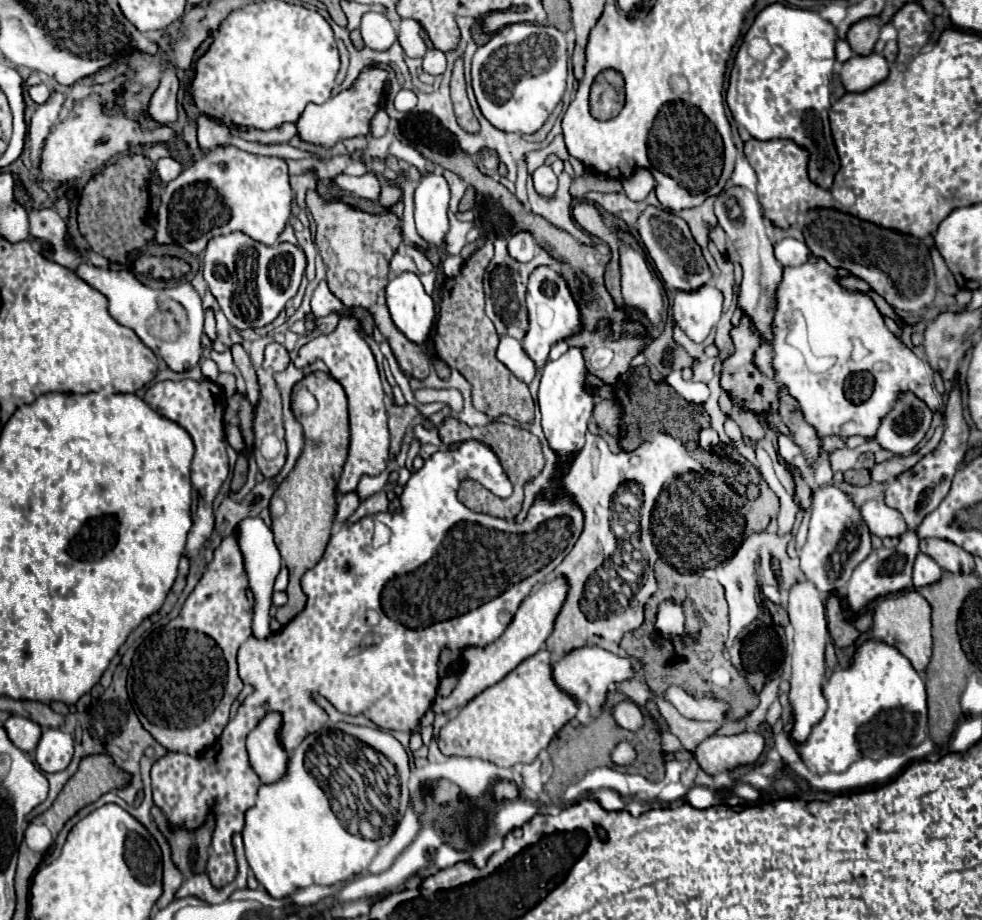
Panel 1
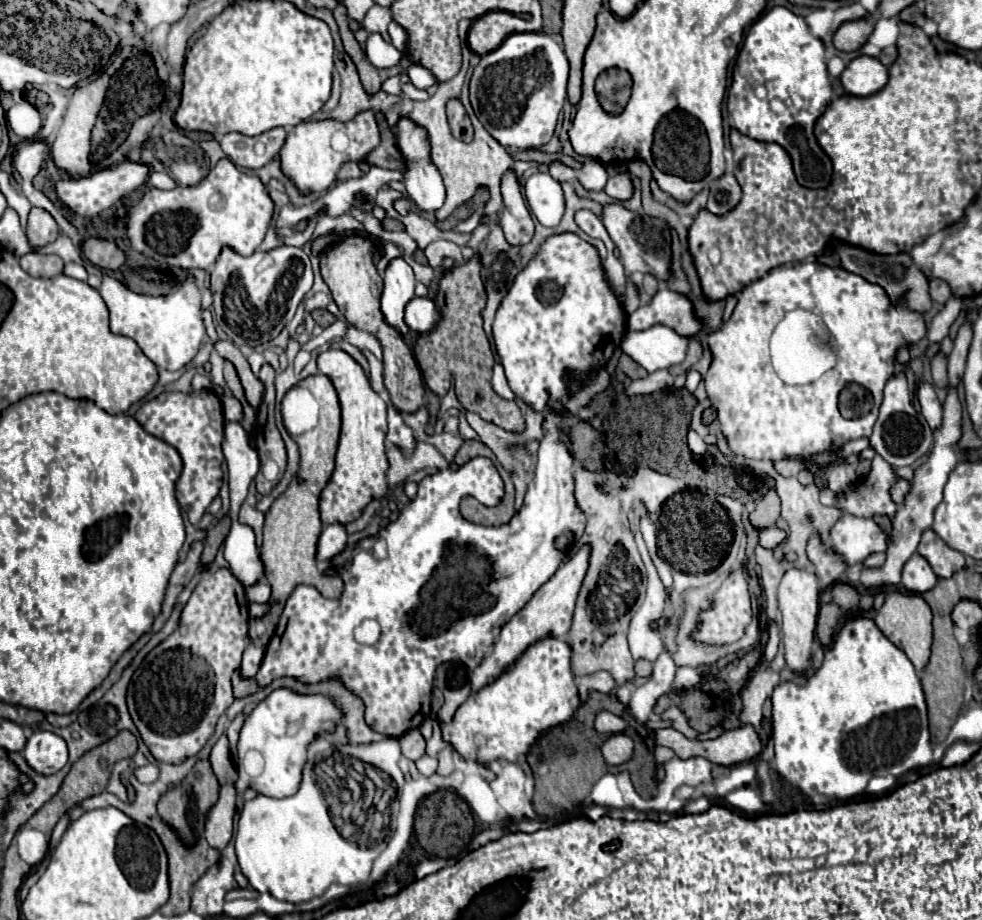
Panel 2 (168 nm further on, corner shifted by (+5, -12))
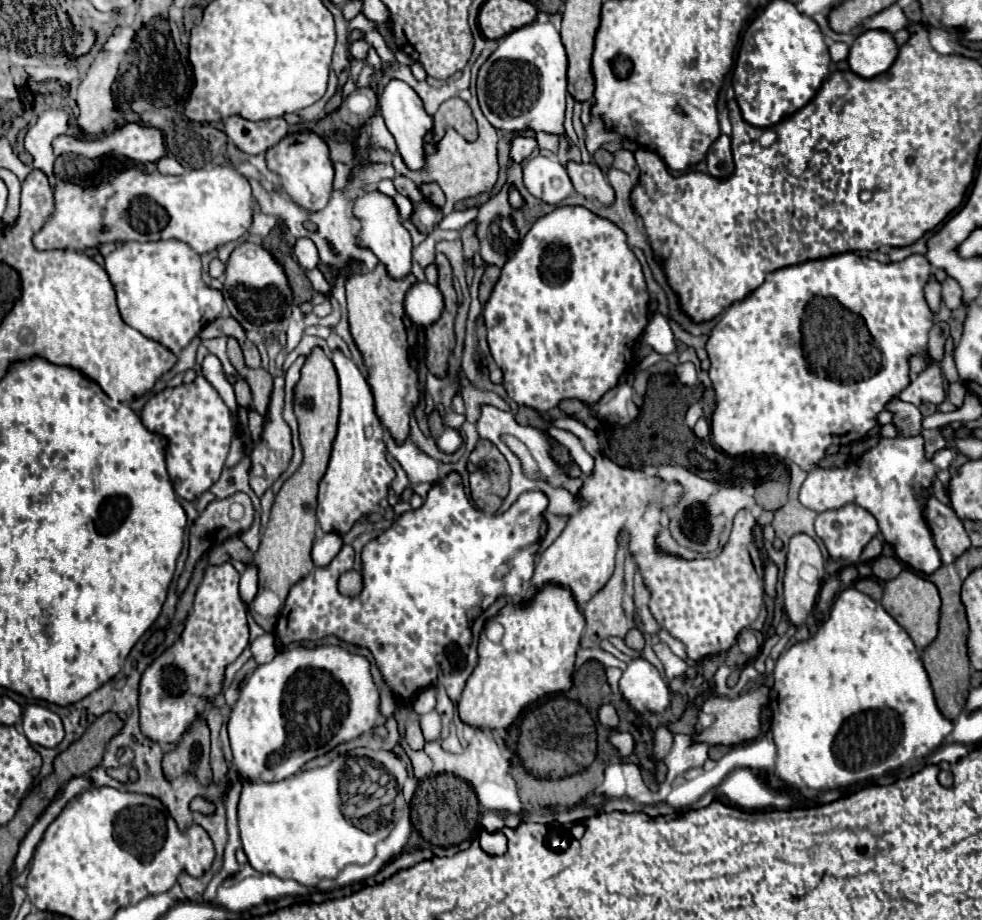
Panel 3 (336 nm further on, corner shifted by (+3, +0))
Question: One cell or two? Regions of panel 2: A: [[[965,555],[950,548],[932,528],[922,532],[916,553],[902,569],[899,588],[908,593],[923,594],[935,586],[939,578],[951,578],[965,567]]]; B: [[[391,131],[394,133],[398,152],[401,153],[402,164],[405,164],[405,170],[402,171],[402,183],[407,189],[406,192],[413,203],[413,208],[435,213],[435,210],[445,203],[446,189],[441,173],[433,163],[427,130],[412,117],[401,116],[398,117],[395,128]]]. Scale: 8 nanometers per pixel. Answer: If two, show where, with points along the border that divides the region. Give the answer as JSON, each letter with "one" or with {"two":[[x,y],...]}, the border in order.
{"A":{"two":[[916,553],[920,553],[926,559],[932,571],[938,577]]},"B":"one"}

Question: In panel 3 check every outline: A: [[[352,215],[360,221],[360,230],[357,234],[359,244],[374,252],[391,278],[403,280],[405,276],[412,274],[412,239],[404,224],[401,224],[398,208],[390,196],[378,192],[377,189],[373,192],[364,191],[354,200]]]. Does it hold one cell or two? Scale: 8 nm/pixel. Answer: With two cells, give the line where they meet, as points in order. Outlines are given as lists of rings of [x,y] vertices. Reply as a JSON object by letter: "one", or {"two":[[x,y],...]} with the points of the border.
{"A":"one"}

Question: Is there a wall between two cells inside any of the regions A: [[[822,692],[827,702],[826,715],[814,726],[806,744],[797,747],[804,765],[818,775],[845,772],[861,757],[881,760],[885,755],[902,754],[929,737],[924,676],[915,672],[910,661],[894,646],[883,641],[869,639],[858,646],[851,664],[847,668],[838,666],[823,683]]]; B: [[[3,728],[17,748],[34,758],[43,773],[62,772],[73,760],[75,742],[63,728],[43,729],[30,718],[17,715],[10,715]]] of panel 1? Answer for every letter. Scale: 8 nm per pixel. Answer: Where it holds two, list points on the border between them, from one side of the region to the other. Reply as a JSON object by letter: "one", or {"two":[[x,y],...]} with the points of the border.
{"A":"one","B":{"two":[[43,729],[37,742],[32,755]]}}

